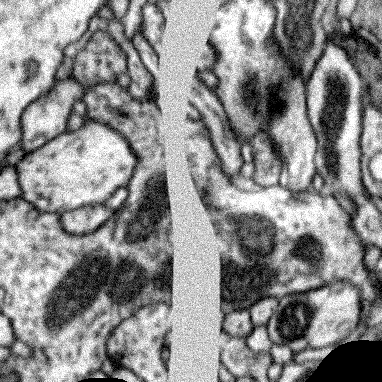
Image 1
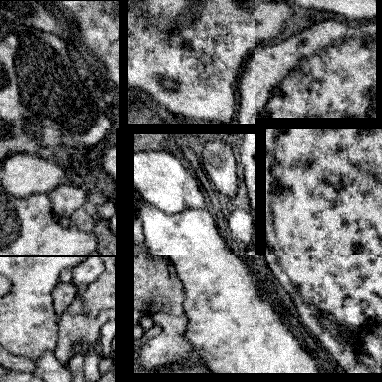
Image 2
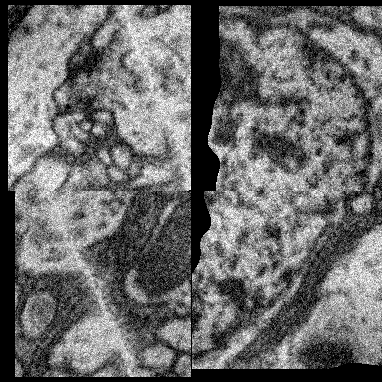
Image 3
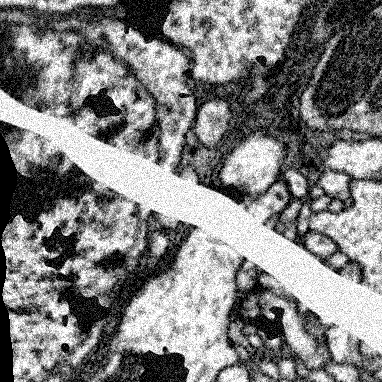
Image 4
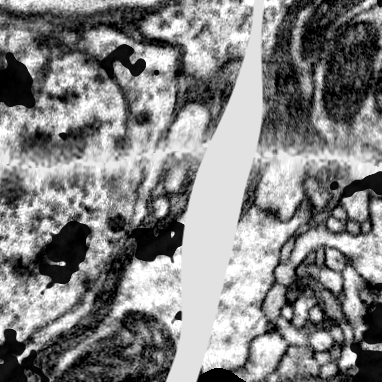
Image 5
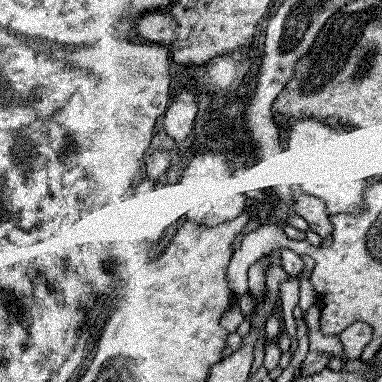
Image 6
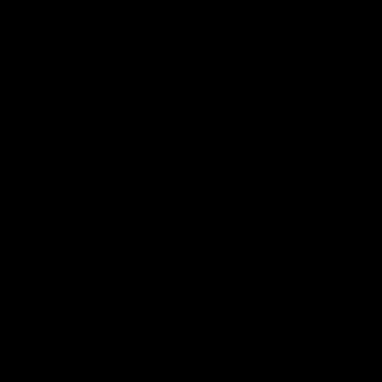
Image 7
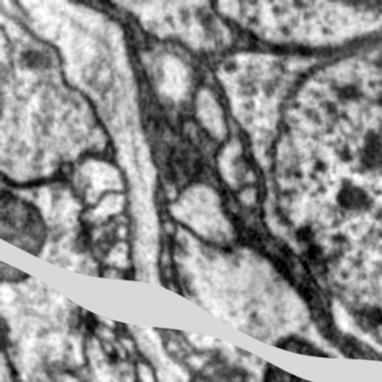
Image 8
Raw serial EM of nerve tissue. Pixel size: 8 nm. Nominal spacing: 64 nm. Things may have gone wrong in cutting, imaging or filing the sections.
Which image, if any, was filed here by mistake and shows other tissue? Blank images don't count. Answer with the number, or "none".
1

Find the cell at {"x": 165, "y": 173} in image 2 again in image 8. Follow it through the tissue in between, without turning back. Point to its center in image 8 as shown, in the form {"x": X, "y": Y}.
{"x": 199, "y": 209}

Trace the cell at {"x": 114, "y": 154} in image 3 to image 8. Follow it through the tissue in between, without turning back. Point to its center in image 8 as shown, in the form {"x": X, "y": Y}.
{"x": 145, "y": 373}

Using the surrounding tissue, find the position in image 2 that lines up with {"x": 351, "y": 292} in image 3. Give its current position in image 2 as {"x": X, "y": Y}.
{"x": 257, "y": 322}

